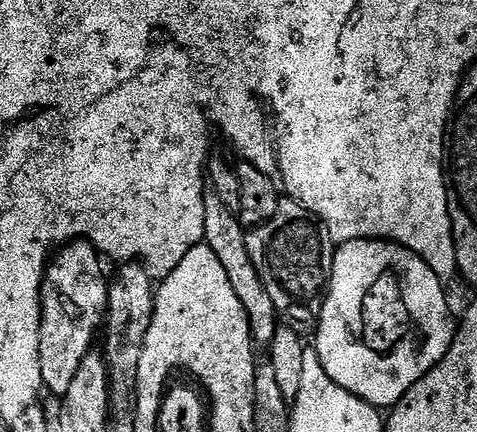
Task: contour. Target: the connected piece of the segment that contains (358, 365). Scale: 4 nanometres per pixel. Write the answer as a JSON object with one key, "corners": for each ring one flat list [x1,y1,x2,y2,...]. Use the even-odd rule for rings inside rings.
{"corners":[[356,239,355,241,343,241,335,249,338,250,335,253,333,250,332,260,328,265,328,284,324,290,324,296,320,301,320,312,316,322,318,338,312,342,312,348,318,354,324,371,328,371,328,379,332,379,332,383,336,383,344,391,348,391,352,395,364,399,368,404,373,405,375,409,386,411,397,405,399,399,420,378,428,375,428,371,432,371,432,367,436,367,436,363,440,363,440,359,444,359,444,355,448,355,448,351,452,347,456,332,456,321,455,318,454,321,450,318,450,305,446,302,446,289,442,286,437,275,434,274,437,272,433,266,424,263,424,259,420,259,415,253,403,247,403,245,397,245,395,241]]}

